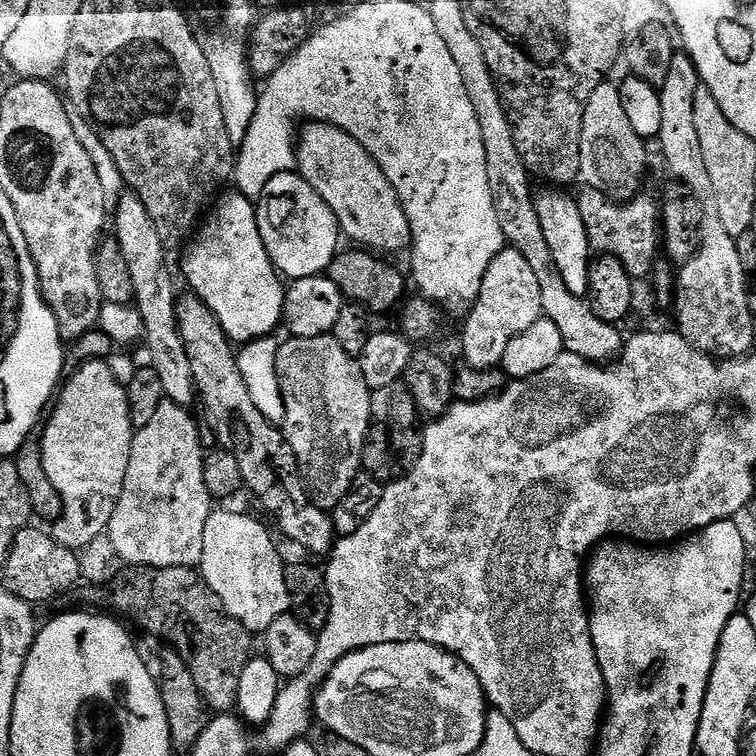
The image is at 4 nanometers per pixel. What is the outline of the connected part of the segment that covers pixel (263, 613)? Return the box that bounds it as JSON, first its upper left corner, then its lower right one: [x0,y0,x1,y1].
[198,511,289,634]

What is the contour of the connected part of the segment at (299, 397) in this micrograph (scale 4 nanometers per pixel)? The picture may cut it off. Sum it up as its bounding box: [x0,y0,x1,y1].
[274,334,372,510]

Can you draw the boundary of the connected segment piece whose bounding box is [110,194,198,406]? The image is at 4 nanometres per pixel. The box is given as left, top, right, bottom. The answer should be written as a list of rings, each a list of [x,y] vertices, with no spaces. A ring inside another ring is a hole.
[[[131,194],[124,195],[119,197],[121,200],[116,204],[116,217],[113,220],[111,217],[110,228],[116,231],[116,245],[120,247],[122,258],[126,260],[126,270],[130,272],[134,307],[140,313],[142,332],[146,340],[148,336],[148,352],[152,355],[152,364],[156,367],[157,374],[160,375],[159,387],[162,392],[164,387],[163,395],[175,404],[192,406],[192,403],[197,403],[198,393],[176,329],[172,284],[164,273],[166,245],[156,237],[156,227],[152,225],[152,219],[146,214],[146,208],[142,206],[140,199]]]

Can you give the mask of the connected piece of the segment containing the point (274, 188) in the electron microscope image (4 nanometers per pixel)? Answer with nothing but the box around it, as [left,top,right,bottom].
[256,171,342,281]

